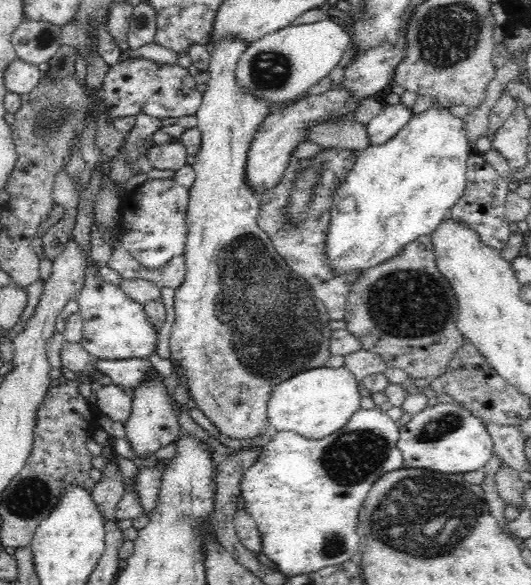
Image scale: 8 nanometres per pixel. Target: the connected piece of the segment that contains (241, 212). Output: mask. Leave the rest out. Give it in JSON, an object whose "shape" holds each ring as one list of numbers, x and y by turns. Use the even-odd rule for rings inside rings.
{"shape":[[228,37,225,41,218,41,217,45,207,45,207,51,211,54,210,66,208,69,210,80,206,84,206,90,202,93,202,104,196,111,198,119,197,127,201,132,201,145,198,149,195,163,192,164,196,174,195,182,188,189,190,196,188,199,188,209,186,210,186,240,182,253,185,256,186,274,184,280,176,287,174,295,175,320,171,329,169,347,170,357,176,361,185,372,189,379,189,390,191,397,197,403,199,410,211,420,211,423,217,426,219,431,229,438,252,439,257,436,264,436,272,430,267,418,268,402,272,395,273,389,287,379,294,377,303,370,317,369,325,365,325,362,331,357,330,338,332,330,329,326,329,316,325,304,315,296,311,285,307,280,295,273,287,264,286,259,279,255,273,242,269,239,261,228,258,227,258,217,260,215,260,198,259,193,255,192,249,181,246,179,247,153,249,147,259,131,265,117,269,117,269,104,265,98,253,96,251,92,245,92,241,85,237,84,235,69,237,61,240,61,241,54,247,49,248,43,238,37]]}

